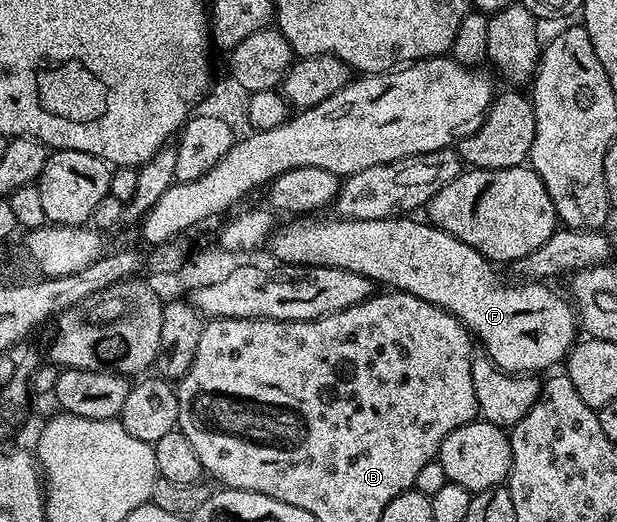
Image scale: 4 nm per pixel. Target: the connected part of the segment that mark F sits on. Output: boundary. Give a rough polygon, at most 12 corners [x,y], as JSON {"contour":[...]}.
{"contour":[[299,217],[269,248],[463,322],[496,367],[540,373],[577,312],[543,281],[415,217]]}

